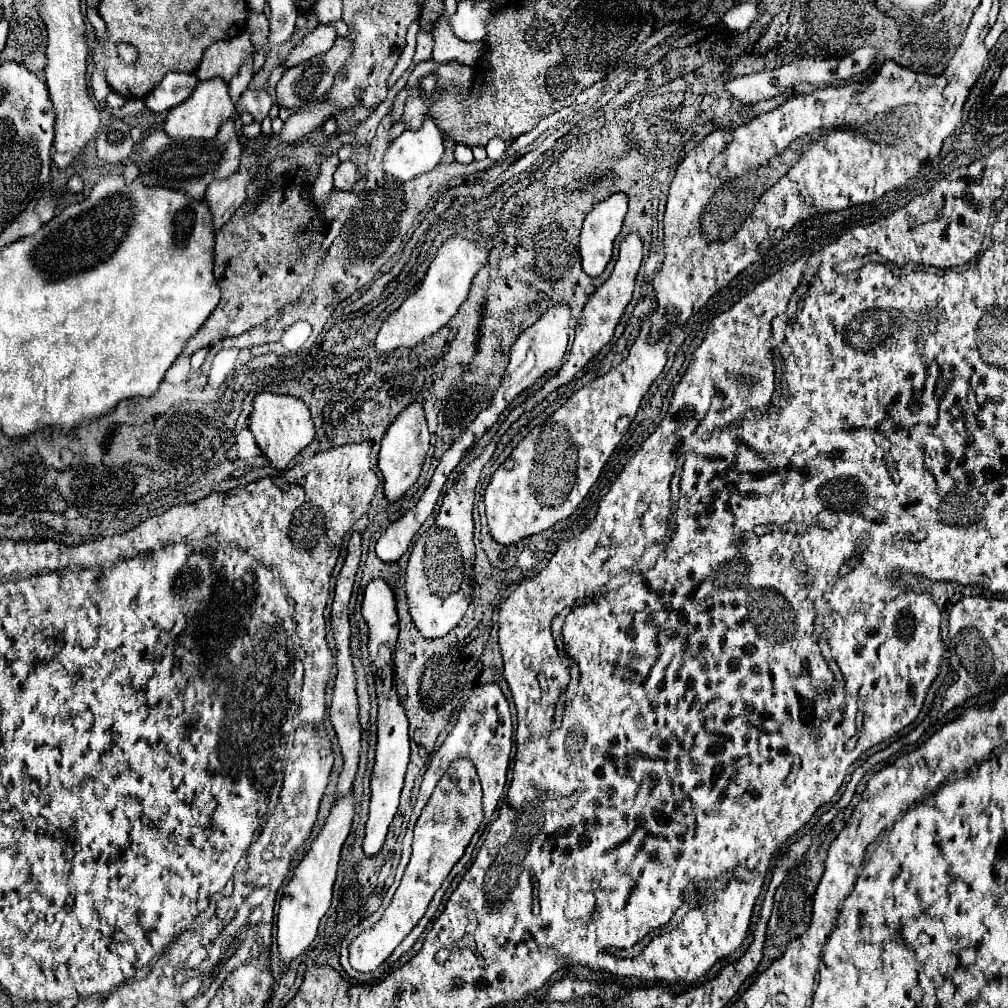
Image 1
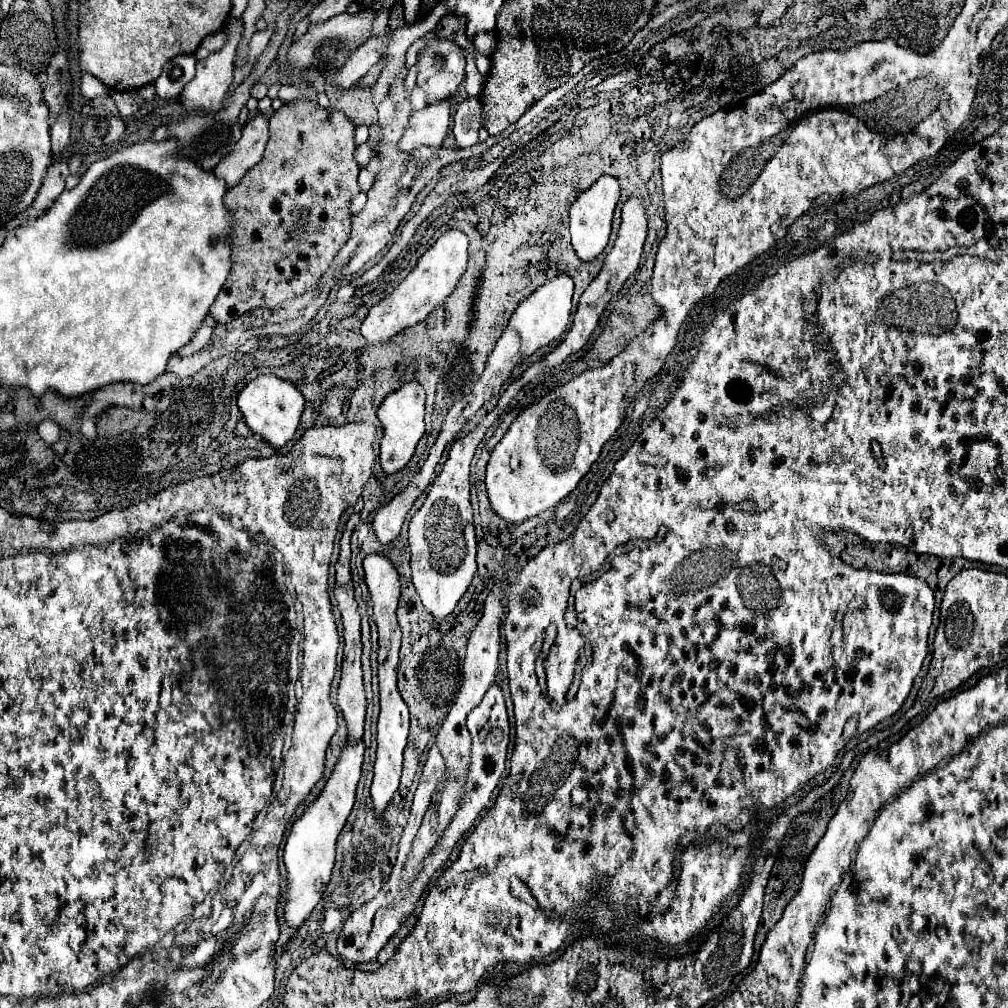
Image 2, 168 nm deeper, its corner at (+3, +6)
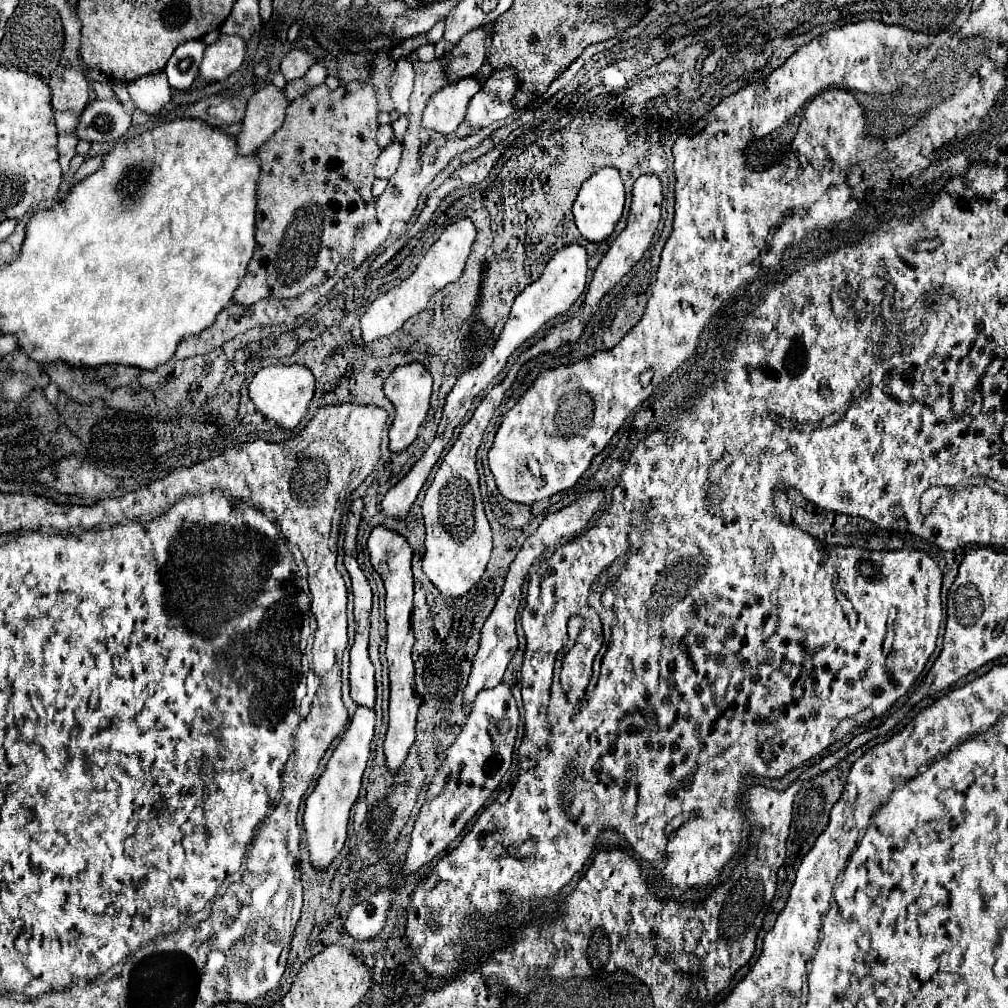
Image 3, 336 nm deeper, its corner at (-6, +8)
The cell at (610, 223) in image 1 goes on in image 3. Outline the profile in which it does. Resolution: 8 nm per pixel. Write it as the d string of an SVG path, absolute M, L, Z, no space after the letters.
M603 167L599 169L597 173L593 173L579 189L579 195L573 203L573 217L575 217L575 225L579 227L581 235L587 239L587 241L605 241L621 213L623 213L623 201L625 201L625 189L623 189L623 181L621 181L621 175L615 167Z

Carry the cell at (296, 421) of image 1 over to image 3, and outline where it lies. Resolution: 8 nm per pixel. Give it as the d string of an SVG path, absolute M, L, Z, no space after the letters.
M269 365L255 373L249 385L249 397L255 403L257 411L263 413L263 417L277 421L277 425L285 429L293 429L307 413L307 407L313 399L313 389L315 377L305 365Z

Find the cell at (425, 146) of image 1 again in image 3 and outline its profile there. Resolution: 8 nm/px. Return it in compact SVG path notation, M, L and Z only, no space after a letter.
M467 77L445 85L429 99L427 109L423 113L423 127L435 129L443 135L453 133L465 119L465 109L479 89L481 83L475 77Z

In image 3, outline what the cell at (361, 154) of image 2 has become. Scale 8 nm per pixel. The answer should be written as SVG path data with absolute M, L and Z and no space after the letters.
M381 125L377 131L377 143L379 147L387 147L393 141L393 127L391 125Z

